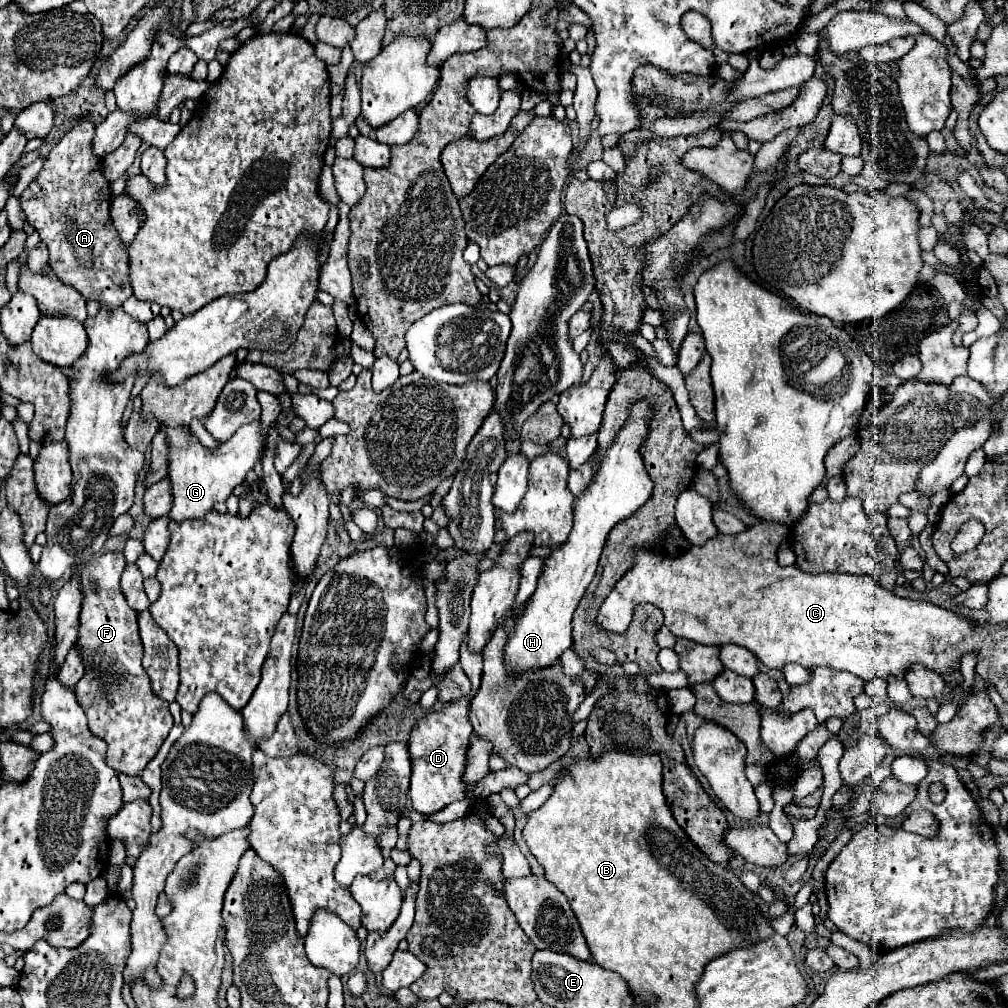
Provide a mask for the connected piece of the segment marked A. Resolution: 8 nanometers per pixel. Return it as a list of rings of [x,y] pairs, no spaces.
[[[80,120],[50,152],[40,170],[38,178],[22,192],[22,210],[28,216],[28,222],[38,230],[40,238],[50,248],[50,266],[62,278],[64,284],[74,286],[84,298],[98,298],[102,306],[114,310],[122,306],[126,298],[132,296],[130,278],[128,278],[128,258],[126,246],[122,244],[114,224],[110,220],[110,184],[102,174],[102,160],[92,154],[90,140],[94,136],[94,124]]]

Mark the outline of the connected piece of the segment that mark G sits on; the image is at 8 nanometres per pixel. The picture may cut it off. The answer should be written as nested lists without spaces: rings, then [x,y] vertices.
[[[262,422],[242,426],[228,442],[210,450],[200,444],[200,440],[192,434],[190,428],[174,430],[170,426],[160,426],[170,446],[166,478],[172,484],[172,508],[168,512],[168,518],[172,522],[184,522],[188,518],[204,518],[206,512],[210,512],[216,502],[226,502],[226,498],[232,494],[232,488],[242,484],[246,472],[252,470],[252,466],[260,460],[260,448],[262,448],[260,428]]]

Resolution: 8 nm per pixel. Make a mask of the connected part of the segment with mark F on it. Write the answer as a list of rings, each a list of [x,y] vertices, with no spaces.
[[[106,552],[106,554],[90,558],[90,562],[82,562],[82,566],[74,566],[74,570],[70,570],[68,574],[68,578],[84,578],[84,584],[82,584],[84,598],[82,598],[80,618],[78,618],[80,626],[78,626],[76,646],[78,646],[78,652],[82,654],[86,672],[82,680],[76,684],[74,692],[76,692],[78,704],[82,706],[88,718],[90,732],[108,744],[106,764],[114,768],[116,772],[136,776],[156,756],[158,748],[166,740],[174,722],[172,722],[168,704],[152,692],[150,678],[142,666],[142,640],[138,634],[136,612],[128,606],[120,590],[120,574],[124,566],[126,566],[126,560],[122,552]]]

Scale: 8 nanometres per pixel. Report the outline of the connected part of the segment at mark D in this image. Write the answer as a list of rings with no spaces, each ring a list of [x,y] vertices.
[[[466,638],[462,640],[462,650],[460,650],[460,664],[466,672],[466,676],[472,682],[472,690],[466,698],[454,700],[448,706],[442,706],[440,710],[426,712],[424,718],[420,718],[410,732],[408,740],[408,750],[412,758],[412,776],[410,776],[410,800],[416,812],[428,816],[436,810],[442,810],[444,806],[464,800],[464,790],[472,788],[466,786],[460,778],[466,770],[466,750],[470,746],[470,736],[472,736],[472,726],[468,722],[468,706],[474,694],[480,688],[480,678],[482,678],[482,654],[470,654],[470,648],[466,646]]]

